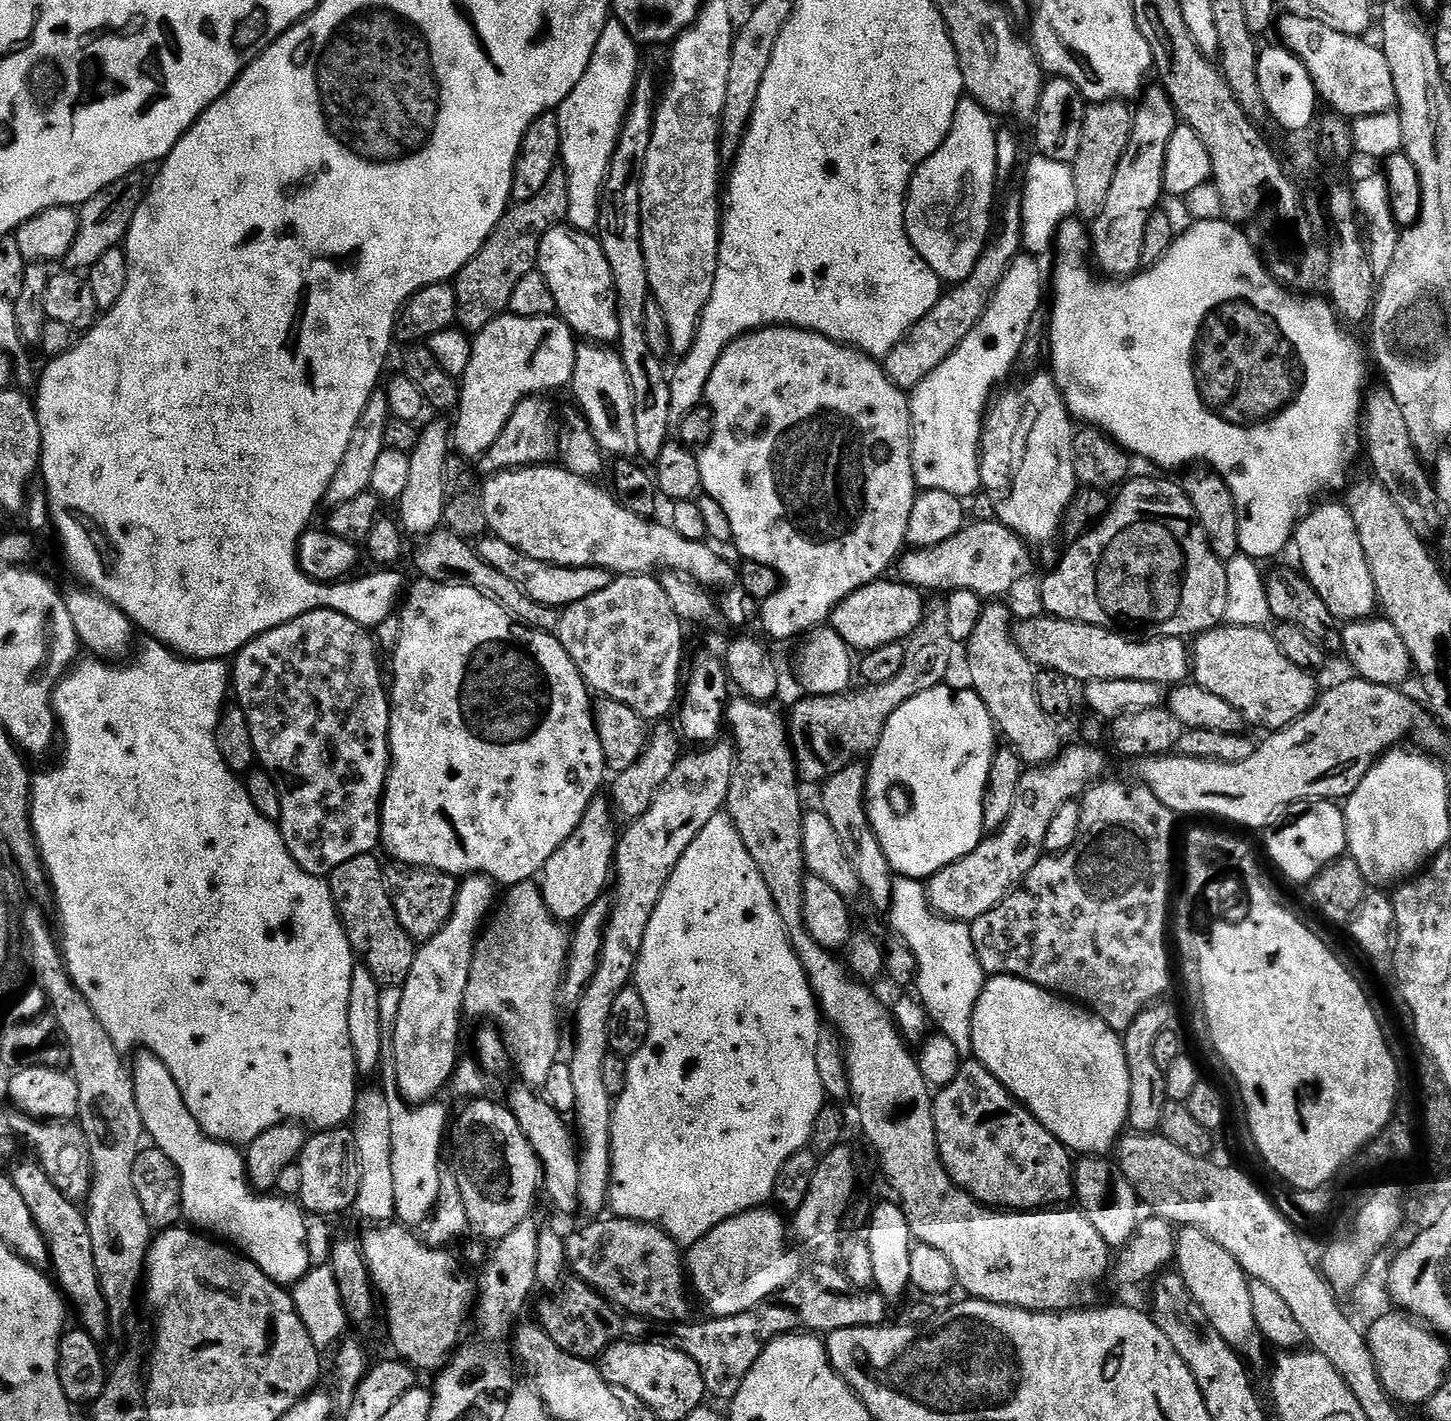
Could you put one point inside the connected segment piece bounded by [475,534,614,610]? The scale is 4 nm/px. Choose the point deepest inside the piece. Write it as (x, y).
(553, 586)

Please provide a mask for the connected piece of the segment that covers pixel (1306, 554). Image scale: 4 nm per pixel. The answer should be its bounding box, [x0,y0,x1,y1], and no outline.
[1294,504,1377,622]

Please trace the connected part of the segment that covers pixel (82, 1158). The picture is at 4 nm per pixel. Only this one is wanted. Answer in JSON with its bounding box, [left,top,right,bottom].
[8,1110,92,1202]

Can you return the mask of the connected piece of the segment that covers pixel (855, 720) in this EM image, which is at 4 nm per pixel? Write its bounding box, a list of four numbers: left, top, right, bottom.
[788,599,954,783]

